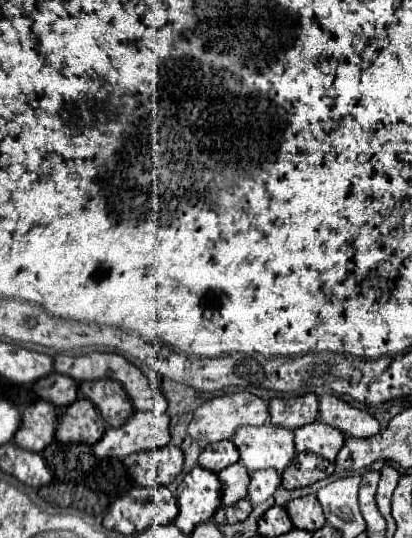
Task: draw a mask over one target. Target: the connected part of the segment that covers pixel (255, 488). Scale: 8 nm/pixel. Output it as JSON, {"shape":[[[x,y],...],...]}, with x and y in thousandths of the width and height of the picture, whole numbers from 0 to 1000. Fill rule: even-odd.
{"shape":[[[636,872],[617,875],[607,883],[607,901],[602,901],[602,928],[612,939],[641,935],[680,901],[680,879],[670,872]]]}

